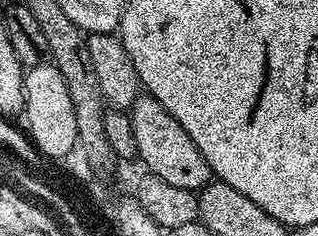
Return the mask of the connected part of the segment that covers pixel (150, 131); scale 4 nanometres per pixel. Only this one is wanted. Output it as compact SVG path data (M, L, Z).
M139 94L132 103L130 114L139 162L144 162L155 178L170 185L178 185L178 189L194 192L199 192L210 182L213 174L206 157L202 157L198 145L190 141L190 133L186 133L186 129L182 129L182 125L178 125L170 113L166 113L164 106L154 96Z

